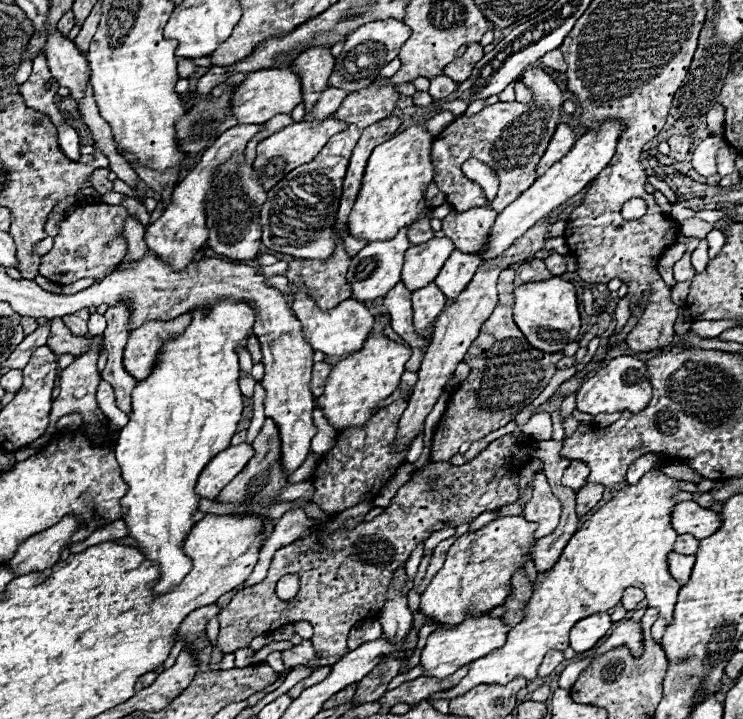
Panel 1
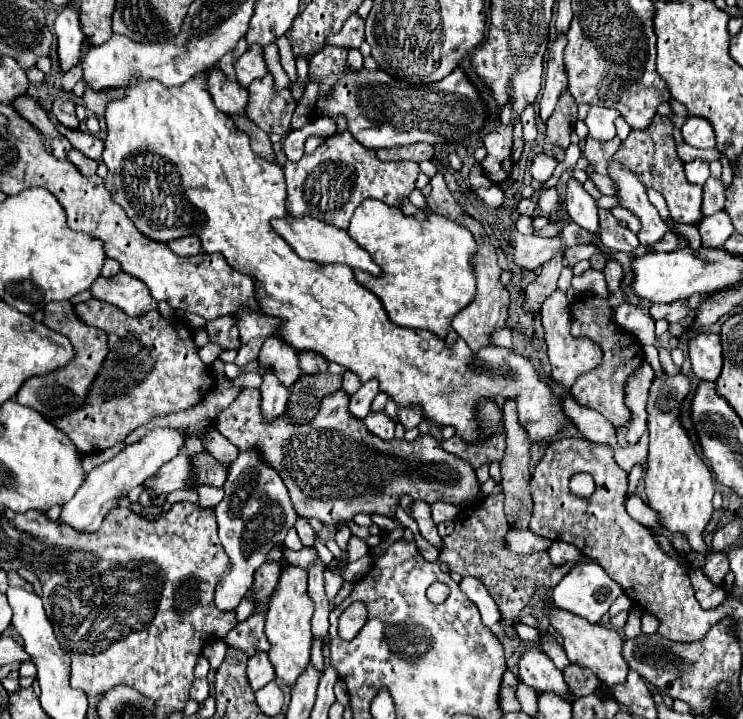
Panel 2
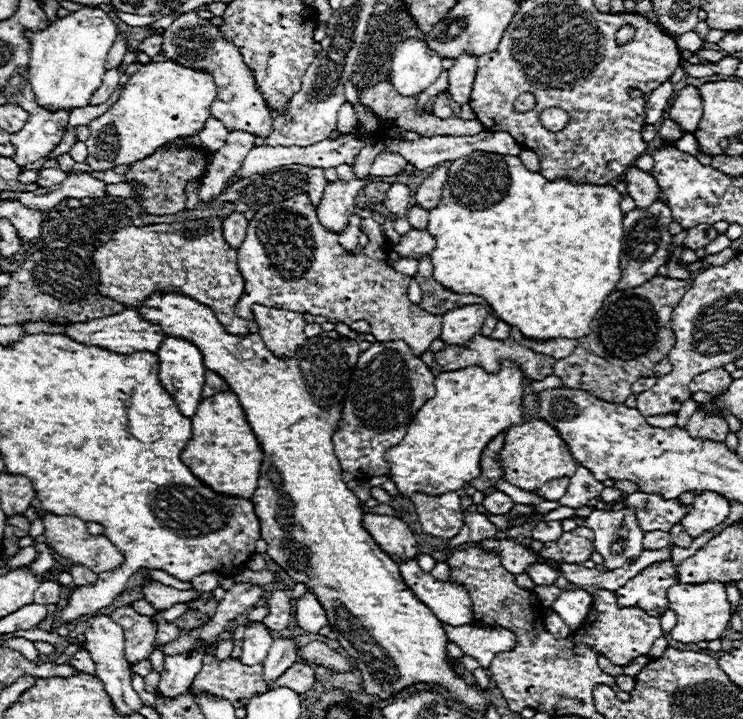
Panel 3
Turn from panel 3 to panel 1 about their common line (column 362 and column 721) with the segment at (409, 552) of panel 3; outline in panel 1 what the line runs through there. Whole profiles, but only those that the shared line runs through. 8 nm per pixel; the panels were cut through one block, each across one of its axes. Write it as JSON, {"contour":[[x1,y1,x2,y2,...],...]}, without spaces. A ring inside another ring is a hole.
{"contour":[[688,500,674,506,672,526,678,534,692,534,692,536,698,536,698,540,702,540,714,534,722,526,722,522,720,522,718,512,706,510,698,506,696,502]]}

